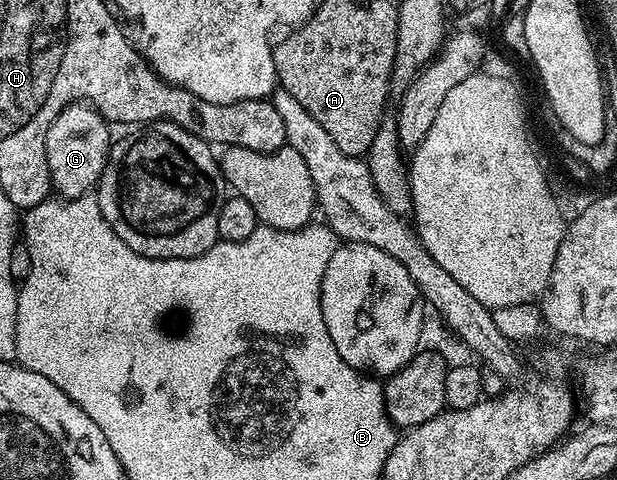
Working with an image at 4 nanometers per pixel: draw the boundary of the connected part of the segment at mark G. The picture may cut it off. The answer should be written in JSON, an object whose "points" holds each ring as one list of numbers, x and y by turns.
{"points":[[88,103,66,105,63,111,59,111,51,127,47,127,45,154,49,180,52,192,58,198,70,201,96,190,97,182,100,181,109,158,111,148,109,129,111,129,110,122]]}

